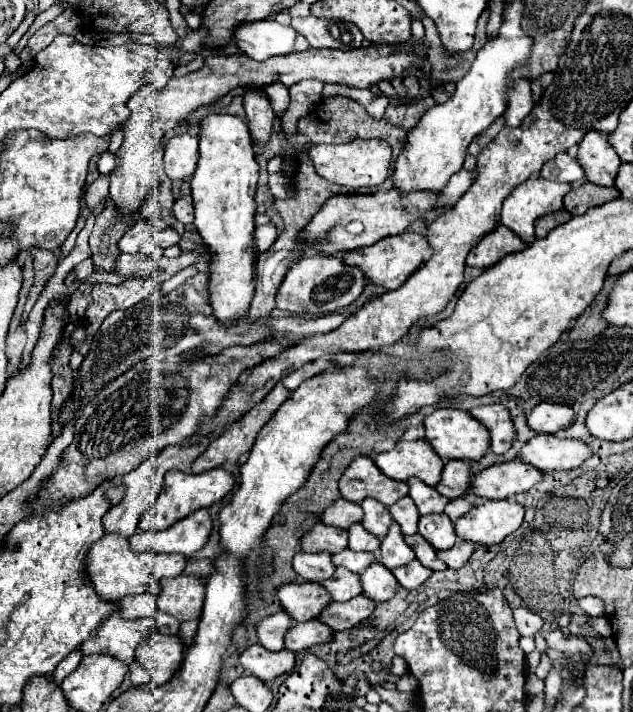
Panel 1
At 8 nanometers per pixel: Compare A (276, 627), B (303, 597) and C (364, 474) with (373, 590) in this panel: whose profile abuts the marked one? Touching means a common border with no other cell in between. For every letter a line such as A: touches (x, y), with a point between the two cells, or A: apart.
A: apart
B: apart
C: apart

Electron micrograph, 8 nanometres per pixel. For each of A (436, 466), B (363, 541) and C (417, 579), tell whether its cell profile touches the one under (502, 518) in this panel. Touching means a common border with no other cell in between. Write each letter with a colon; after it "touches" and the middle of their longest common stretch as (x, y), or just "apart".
A: apart
B: apart
C: apart

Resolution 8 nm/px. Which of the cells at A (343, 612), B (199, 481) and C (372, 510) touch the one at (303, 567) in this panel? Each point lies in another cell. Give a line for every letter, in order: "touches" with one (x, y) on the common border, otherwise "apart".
A: apart
B: apart
C: apart

